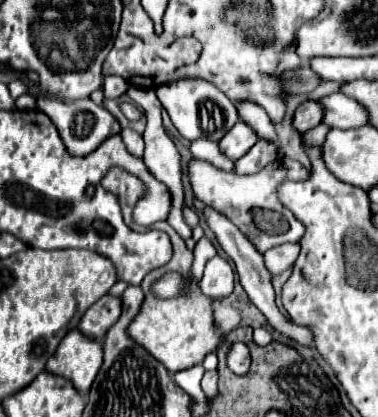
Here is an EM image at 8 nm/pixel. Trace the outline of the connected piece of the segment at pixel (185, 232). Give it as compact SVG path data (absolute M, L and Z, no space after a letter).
M129 85L127 95L129 95L139 107L143 107L145 117L147 117L147 129L145 129L145 133L143 133L143 139L145 139L145 155L143 155L143 161L145 161L145 165L149 167L149 171L151 171L161 183L165 183L165 185L169 187L169 191L171 191L173 209L171 209L167 221L169 221L169 225L171 225L183 239L189 239L189 237L191 237L191 227L189 227L189 225L185 223L185 219L183 219L183 207L185 207L183 199L185 199L185 191L183 191L181 155L179 155L175 143L167 137L167 133L165 133L165 129L163 129L163 125L161 125L161 103L159 103L159 99L157 99L157 95L155 95L155 89L143 89L143 87L133 87L133 85Z

